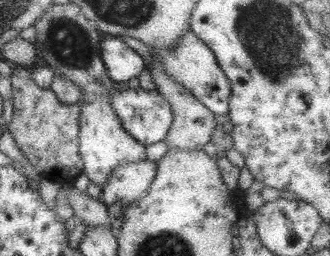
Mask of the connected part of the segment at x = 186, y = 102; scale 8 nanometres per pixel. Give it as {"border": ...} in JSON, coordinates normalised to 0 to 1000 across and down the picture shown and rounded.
{"border":[[[467,230],[461,250],[461,273],[439,270],[455,277],[455,293],[461,293],[461,309],[467,309],[467,324],[473,324],[473,352],[491,367],[491,379],[500,391],[515,398],[515,418],[521,418],[521,441],[527,445],[527,473],[515,492],[515,512],[509,516],[506,539],[497,547],[503,555],[509,578],[521,582],[558,582],[558,586],[612,586],[612,574],[621,563],[636,555],[642,539],[645,516],[655,500],[655,453],[624,422],[606,391],[597,391],[579,363],[564,355],[564,344],[555,344],[539,320],[530,320],[515,297],[506,297],[485,258],[476,250],[476,238]]]}

